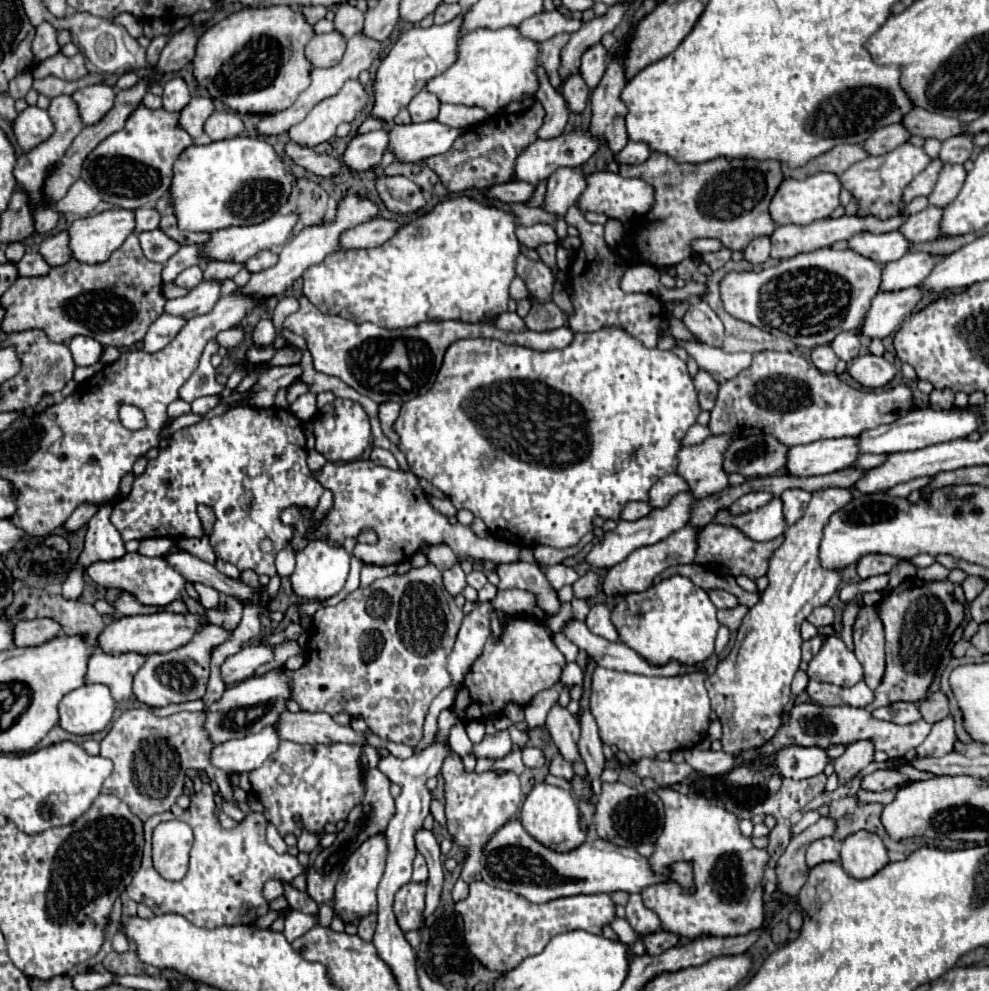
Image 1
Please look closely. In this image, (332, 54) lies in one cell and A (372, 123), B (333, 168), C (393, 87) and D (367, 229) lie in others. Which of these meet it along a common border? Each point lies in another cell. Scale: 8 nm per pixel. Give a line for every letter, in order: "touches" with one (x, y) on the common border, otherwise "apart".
A: apart
B: apart
C: apart
D: apart

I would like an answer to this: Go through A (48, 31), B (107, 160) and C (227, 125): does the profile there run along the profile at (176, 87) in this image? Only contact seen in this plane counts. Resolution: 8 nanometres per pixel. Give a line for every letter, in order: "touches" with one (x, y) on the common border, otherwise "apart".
A: apart
B: touches (169, 110)
C: apart

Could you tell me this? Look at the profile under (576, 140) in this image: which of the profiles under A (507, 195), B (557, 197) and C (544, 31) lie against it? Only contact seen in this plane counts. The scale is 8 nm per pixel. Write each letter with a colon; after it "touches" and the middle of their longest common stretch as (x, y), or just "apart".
A: touches (525, 181)
B: touches (562, 166)
C: apart

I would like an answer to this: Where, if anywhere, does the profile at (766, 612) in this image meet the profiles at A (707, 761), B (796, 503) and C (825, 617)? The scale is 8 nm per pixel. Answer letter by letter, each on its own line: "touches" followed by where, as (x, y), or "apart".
A: touches (729, 752)
B: touches (804, 511)
C: touches (815, 608)

